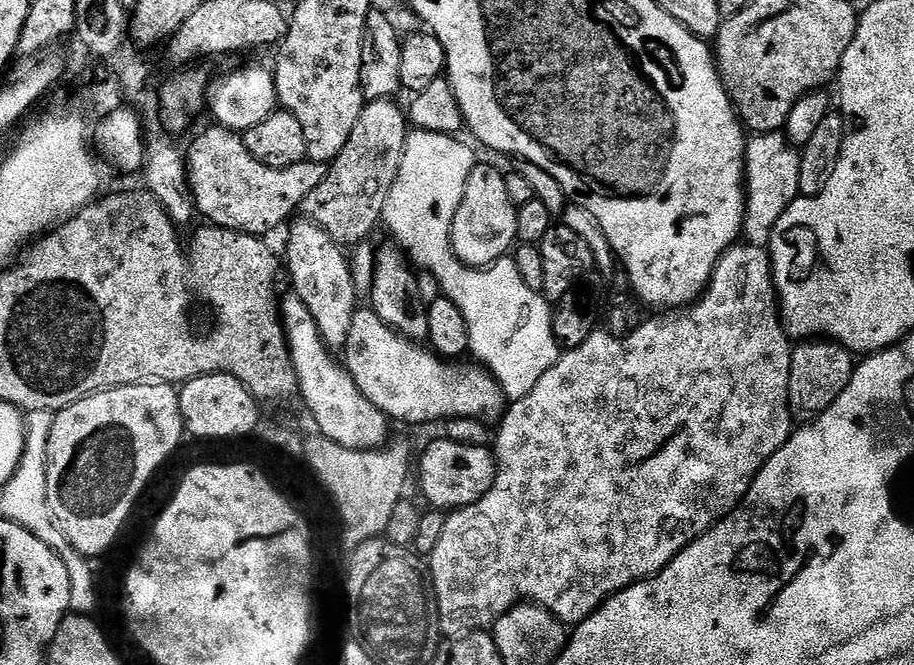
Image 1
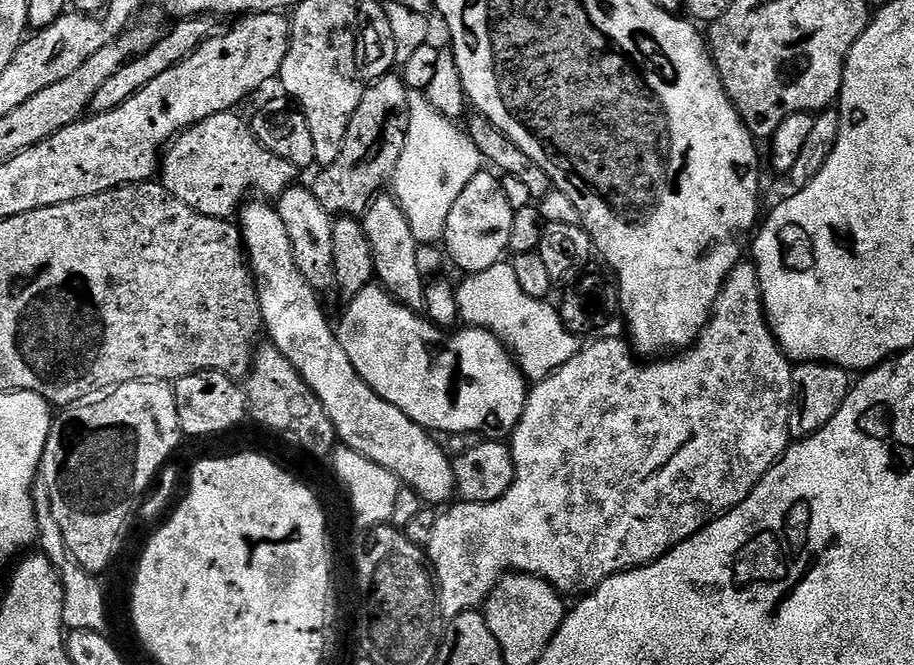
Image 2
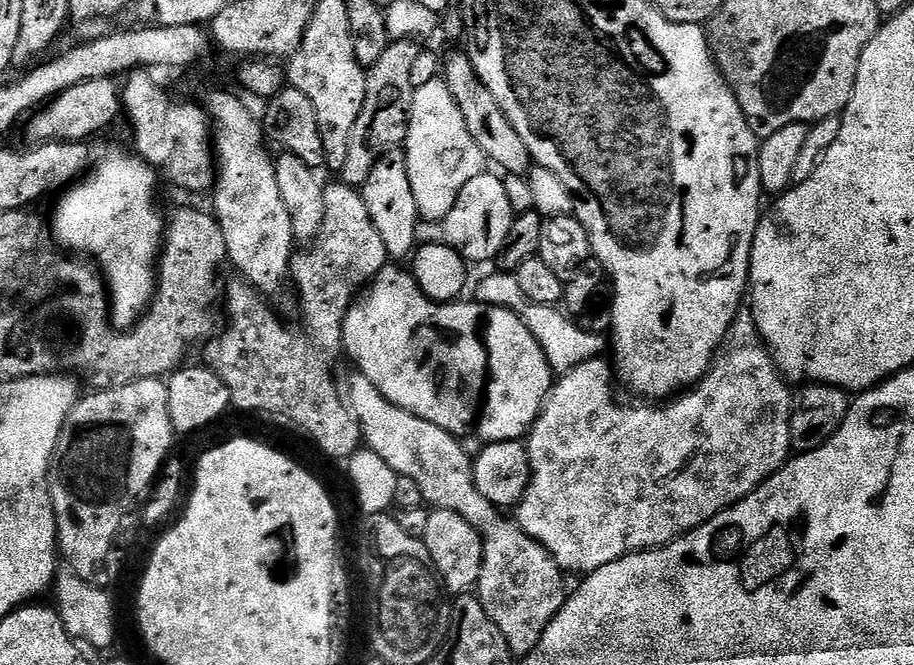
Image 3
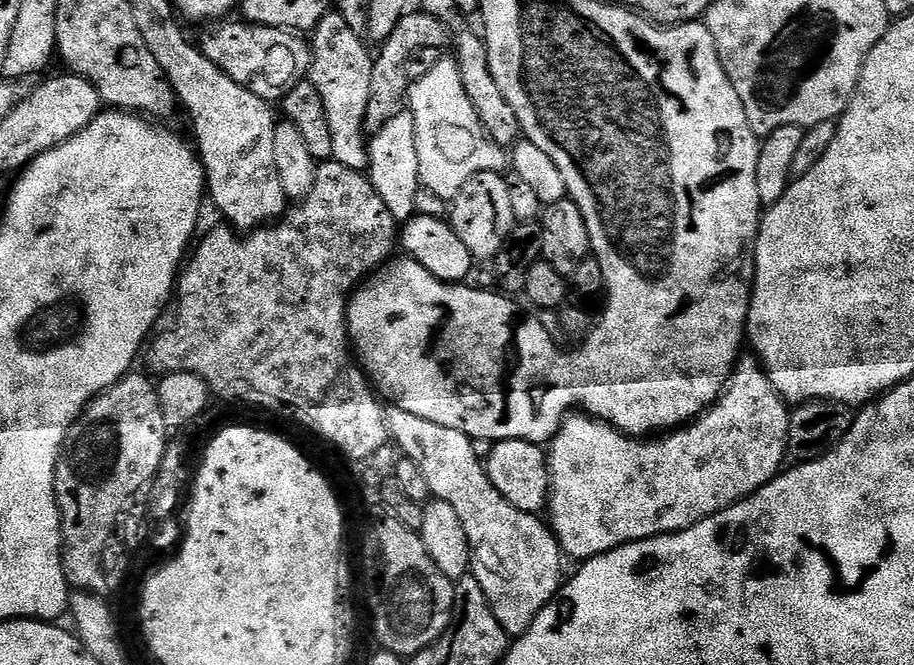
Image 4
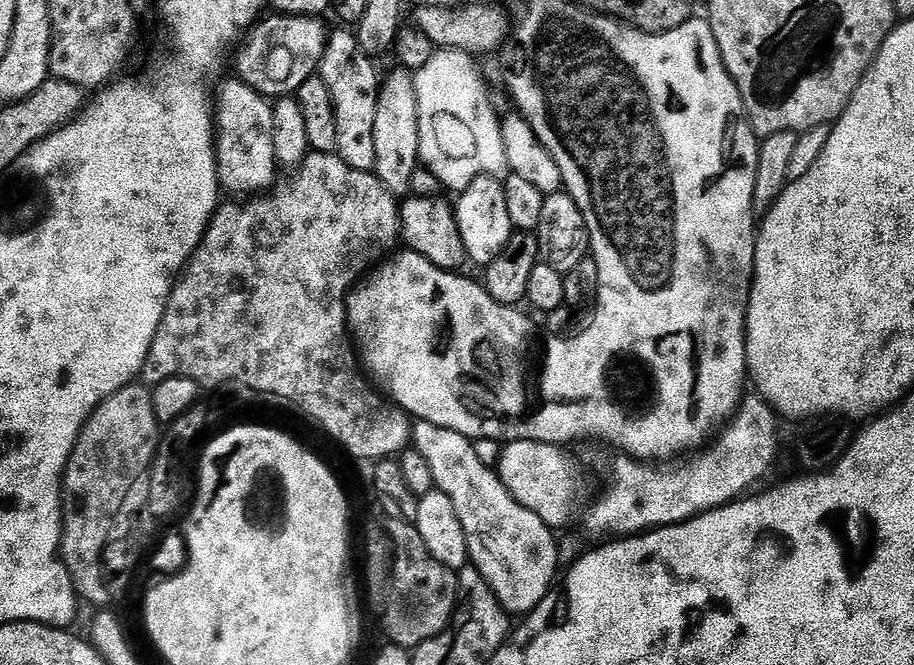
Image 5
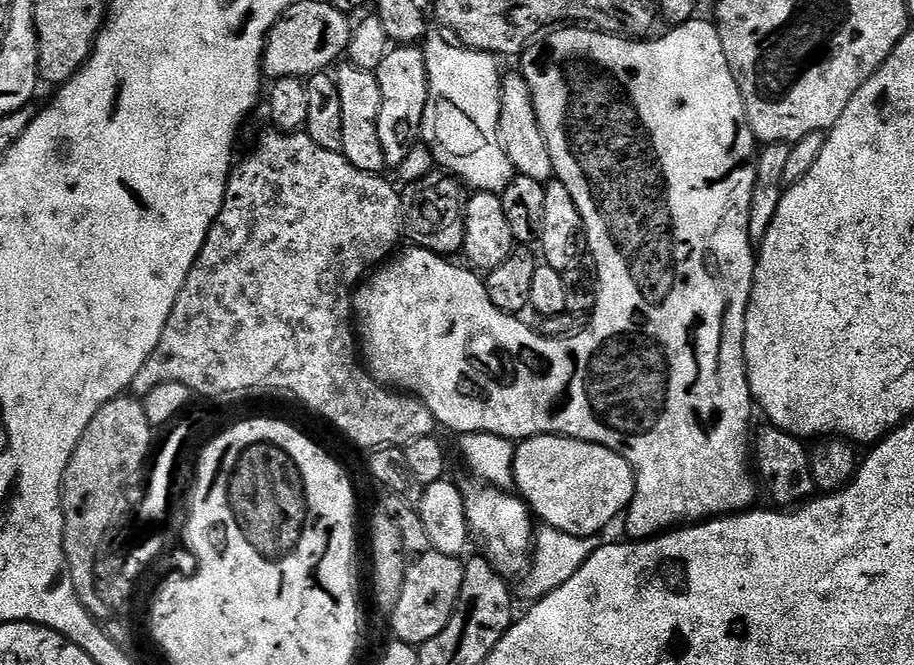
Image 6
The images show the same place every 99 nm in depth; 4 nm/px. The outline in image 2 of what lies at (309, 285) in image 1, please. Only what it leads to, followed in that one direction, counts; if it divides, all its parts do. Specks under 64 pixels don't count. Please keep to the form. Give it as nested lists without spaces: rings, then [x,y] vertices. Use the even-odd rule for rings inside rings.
[[[293,186],[275,201],[274,207],[282,218],[282,226],[286,226],[286,234],[290,234],[290,246],[294,246],[294,262],[298,262],[298,270],[302,270],[302,278],[310,282],[310,286],[317,293],[324,294],[336,283],[336,271],[334,270],[334,234],[332,225],[334,217],[331,212],[325,210],[322,202],[314,198],[311,187]]]

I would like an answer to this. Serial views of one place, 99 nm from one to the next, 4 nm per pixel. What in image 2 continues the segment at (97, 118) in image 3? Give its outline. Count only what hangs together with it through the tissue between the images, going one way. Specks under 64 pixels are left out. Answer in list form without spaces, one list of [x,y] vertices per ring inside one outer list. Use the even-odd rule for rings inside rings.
[[[193,16],[191,18],[180,18],[175,21],[176,24],[172,29],[165,31],[152,49],[146,54],[136,56],[127,64],[122,65],[118,70],[118,74],[114,74],[114,78],[109,78],[98,90],[98,94],[94,94],[92,99],[91,111],[109,112],[118,106],[122,106],[122,102],[126,102],[134,94],[138,94],[138,90],[142,90],[150,82],[154,82],[154,78],[158,78],[158,74],[166,74],[166,70],[170,70],[174,66],[178,66],[183,60],[190,55],[191,52],[201,42],[213,35],[213,21],[202,16]]]

